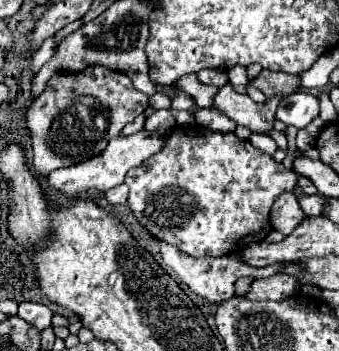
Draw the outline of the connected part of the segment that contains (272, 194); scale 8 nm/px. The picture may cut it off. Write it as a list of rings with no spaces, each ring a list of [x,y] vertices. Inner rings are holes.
[[[174,127],[164,149],[126,175],[130,187],[128,207],[136,221],[156,239],[182,249],[190,257],[220,257],[238,253],[248,243],[264,241],[272,231],[270,207],[284,191],[294,193],[298,175],[276,163],[272,155],[262,153],[250,141],[238,139],[234,133],[218,133],[204,127]]]

